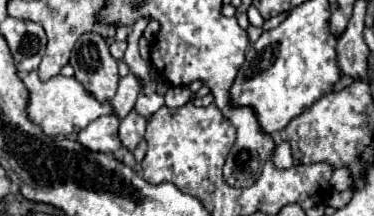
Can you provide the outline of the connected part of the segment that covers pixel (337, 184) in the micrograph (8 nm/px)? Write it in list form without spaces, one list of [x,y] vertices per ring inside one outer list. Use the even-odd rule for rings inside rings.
[[[335,169],[329,179],[329,185],[335,191],[345,191],[351,185],[351,173],[347,173],[347,169]]]

